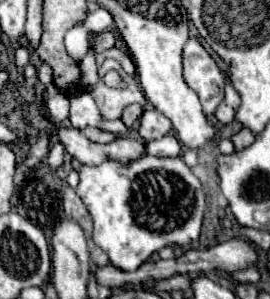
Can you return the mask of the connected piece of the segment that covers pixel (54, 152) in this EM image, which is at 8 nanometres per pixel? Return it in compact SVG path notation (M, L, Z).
M54 143L54 147L48 153L48 167L52 171L58 171L62 167L62 157L64 157L64 145Z

